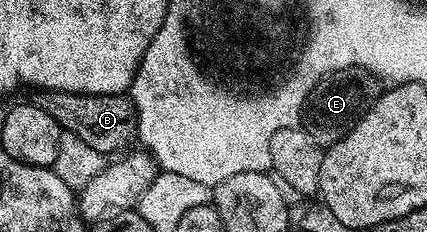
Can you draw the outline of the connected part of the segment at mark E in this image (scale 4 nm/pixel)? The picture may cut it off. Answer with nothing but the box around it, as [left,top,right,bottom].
[299,67,381,148]

